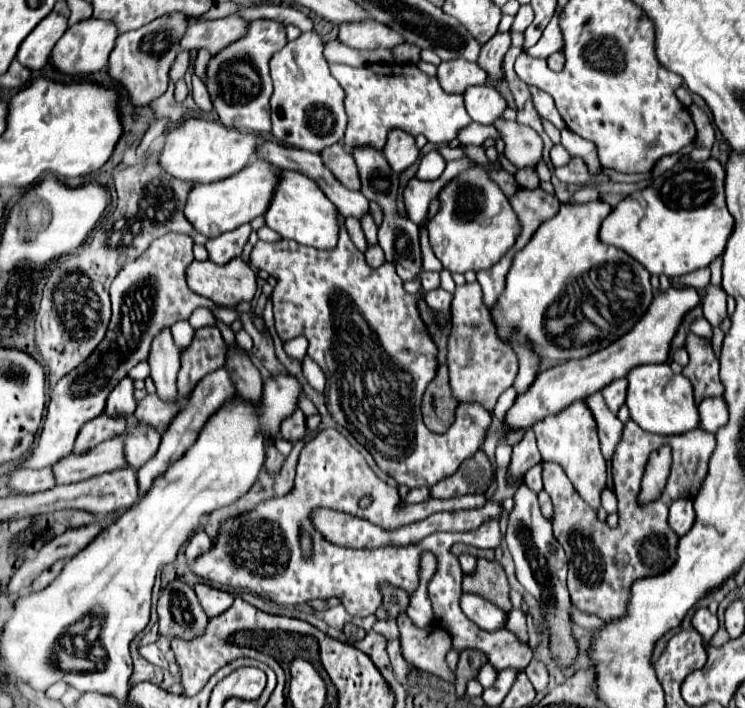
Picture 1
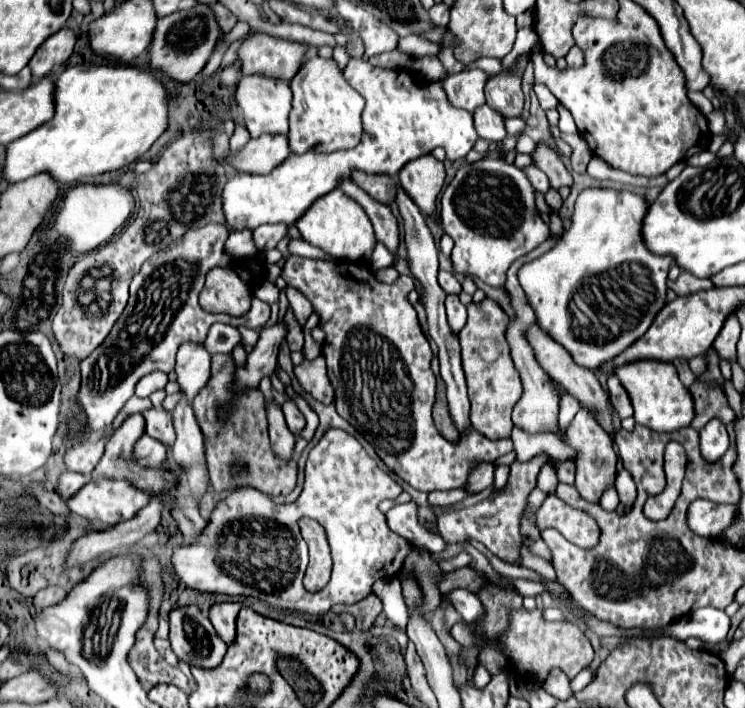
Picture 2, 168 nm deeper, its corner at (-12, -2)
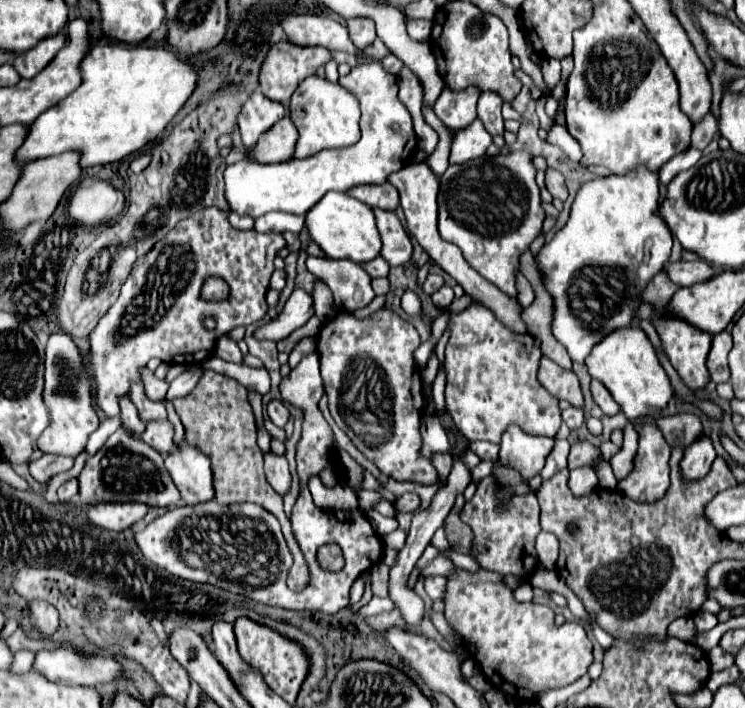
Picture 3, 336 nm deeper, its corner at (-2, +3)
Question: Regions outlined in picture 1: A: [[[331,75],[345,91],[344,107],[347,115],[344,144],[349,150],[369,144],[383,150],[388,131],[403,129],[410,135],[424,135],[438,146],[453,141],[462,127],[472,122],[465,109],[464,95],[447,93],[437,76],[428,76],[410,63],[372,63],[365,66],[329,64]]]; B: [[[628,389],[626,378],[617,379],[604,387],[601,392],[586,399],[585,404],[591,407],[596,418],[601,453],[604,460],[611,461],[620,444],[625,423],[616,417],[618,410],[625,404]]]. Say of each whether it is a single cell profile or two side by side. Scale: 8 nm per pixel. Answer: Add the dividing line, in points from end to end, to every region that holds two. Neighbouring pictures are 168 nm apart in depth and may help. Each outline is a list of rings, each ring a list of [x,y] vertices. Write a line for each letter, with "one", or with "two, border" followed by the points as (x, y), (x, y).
A: one
B: two, border (601, 391), (604, 403), (615, 414)

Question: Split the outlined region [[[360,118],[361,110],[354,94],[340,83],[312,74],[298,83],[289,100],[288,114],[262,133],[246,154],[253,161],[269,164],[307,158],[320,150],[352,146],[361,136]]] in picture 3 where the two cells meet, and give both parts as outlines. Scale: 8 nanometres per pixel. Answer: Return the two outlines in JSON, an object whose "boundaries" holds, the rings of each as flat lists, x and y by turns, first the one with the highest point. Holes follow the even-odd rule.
{"boundaries":[[[312,74,298,83,289,100,288,114,298,131,293,158,307,158,320,150,352,146,361,136,358,100,340,83,335,84,320,74]],[[290,115,283,116,272,128,247,149,247,157,259,163,269,164,290,161,298,141,297,127,294,127]]]}

